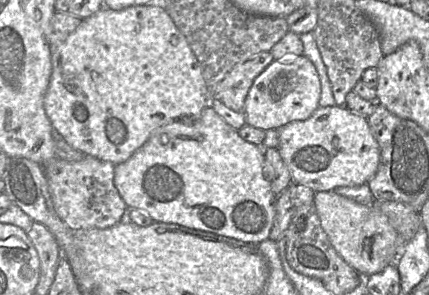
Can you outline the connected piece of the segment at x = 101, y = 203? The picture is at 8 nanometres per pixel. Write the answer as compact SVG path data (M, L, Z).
M84 155L79 161L56 157L43 167L54 209L73 230L103 229L119 222L132 222L129 221L129 207L114 184L115 164Z

